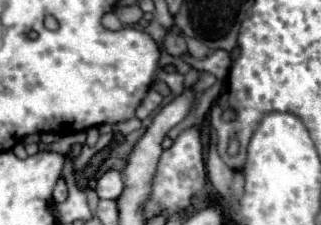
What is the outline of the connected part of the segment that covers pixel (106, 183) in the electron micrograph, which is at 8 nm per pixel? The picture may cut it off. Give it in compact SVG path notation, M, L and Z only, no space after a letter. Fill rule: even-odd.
M109 170L105 172L99 180L97 180L97 188L95 192L99 194L99 198L119 198L123 192L123 178L121 172L117 170Z

